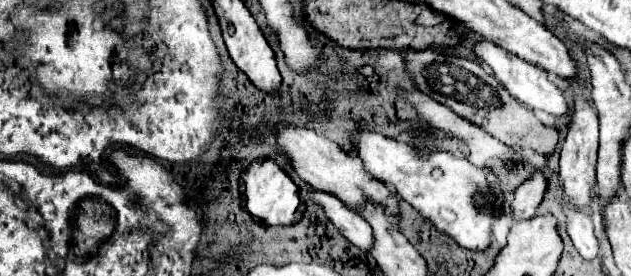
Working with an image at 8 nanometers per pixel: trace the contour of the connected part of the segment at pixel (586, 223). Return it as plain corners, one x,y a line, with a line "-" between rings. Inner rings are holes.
565,202
563,204
563,210
567,214
567,220
569,220
569,236
575,244
575,248
579,250
579,254
585,258
585,260
595,260
597,254
599,254
599,242
595,238
595,232
593,232
593,224
591,224
591,218
581,214
573,204

